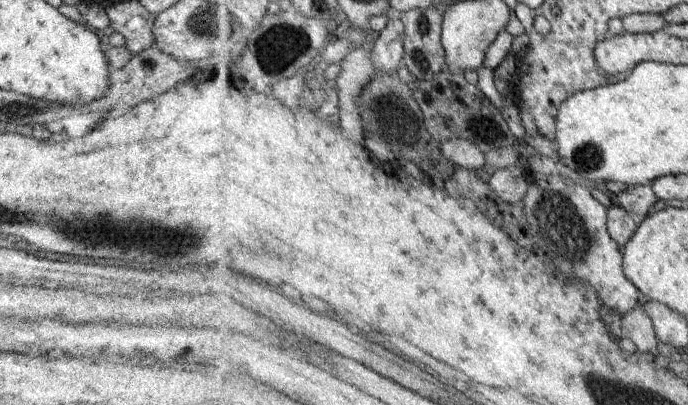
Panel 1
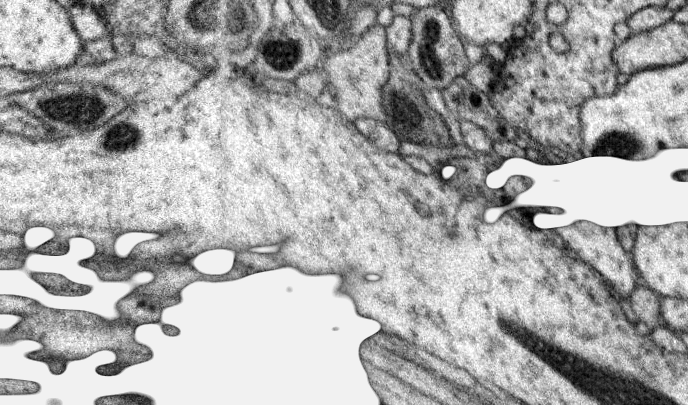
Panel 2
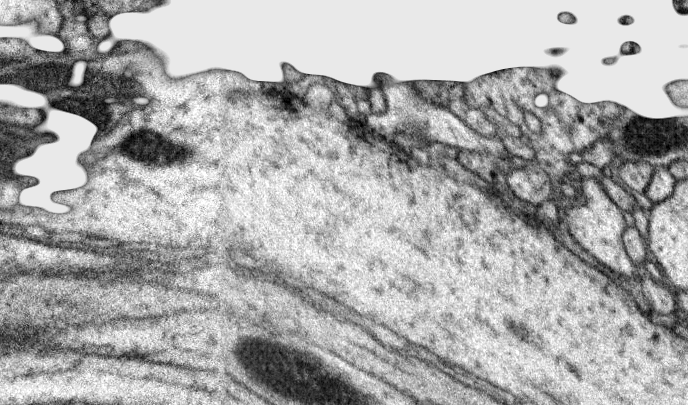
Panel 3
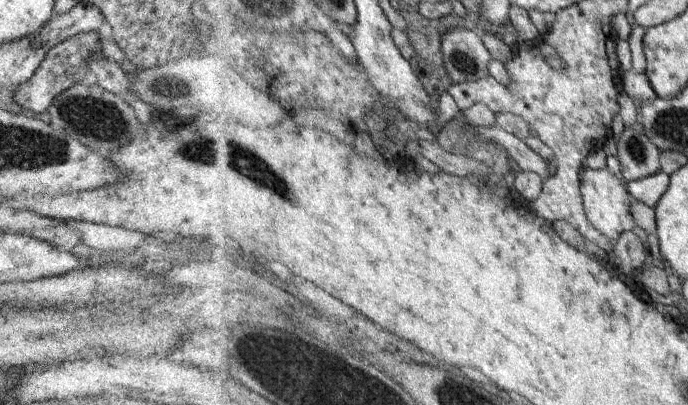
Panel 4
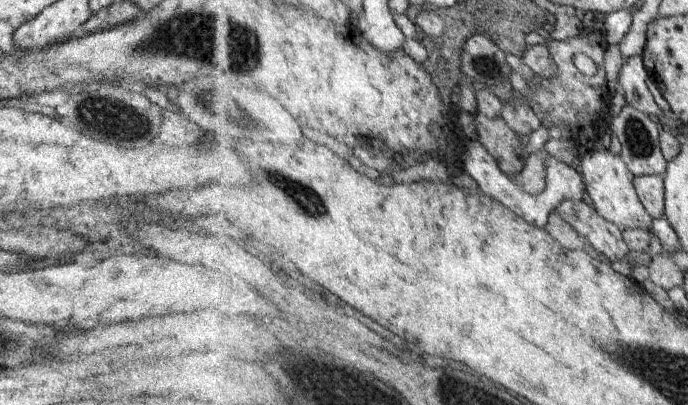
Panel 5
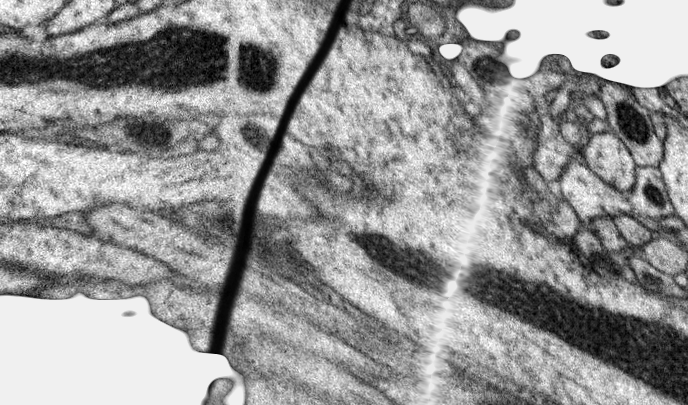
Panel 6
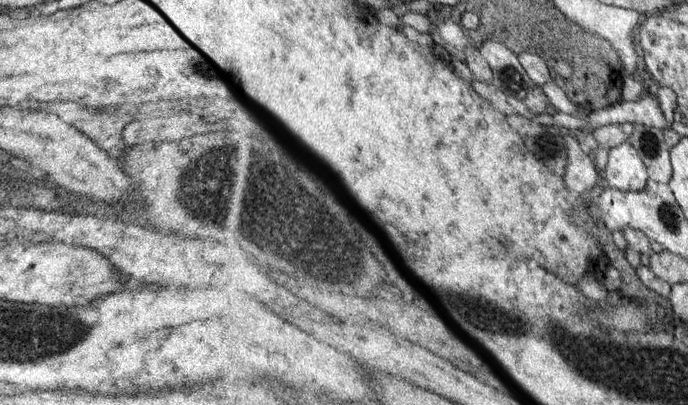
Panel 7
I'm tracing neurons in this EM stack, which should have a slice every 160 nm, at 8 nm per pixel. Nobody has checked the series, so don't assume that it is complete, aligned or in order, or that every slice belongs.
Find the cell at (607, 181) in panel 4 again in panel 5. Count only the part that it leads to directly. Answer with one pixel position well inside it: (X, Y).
(611, 184)

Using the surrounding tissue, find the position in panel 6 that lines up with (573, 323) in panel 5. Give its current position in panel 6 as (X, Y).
(568, 313)

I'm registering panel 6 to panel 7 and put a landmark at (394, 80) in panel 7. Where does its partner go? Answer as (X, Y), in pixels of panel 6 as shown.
(386, 70)

